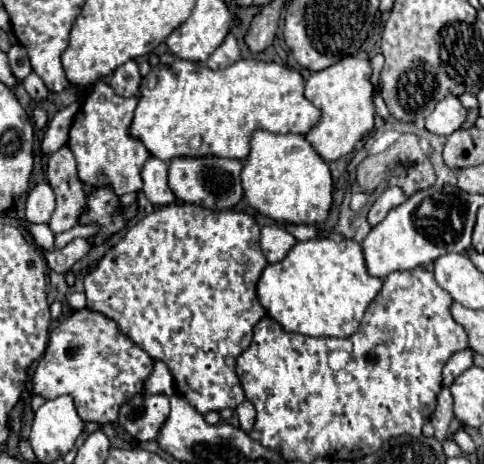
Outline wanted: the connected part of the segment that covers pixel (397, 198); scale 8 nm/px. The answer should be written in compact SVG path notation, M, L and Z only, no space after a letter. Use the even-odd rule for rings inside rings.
M400 187L386 189L386 191L374 201L374 205L372 205L370 213L368 213L368 223L370 223L370 227L376 227L376 225L388 215L390 209L402 205L404 201L406 201L406 195L404 195L404 191L402 191Z

